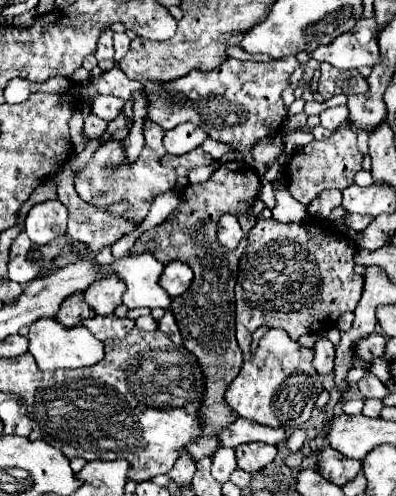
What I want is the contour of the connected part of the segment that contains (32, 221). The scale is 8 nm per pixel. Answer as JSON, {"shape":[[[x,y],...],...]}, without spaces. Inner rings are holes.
{"shape":[[[44,201],[34,205],[26,215],[26,233],[36,245],[46,245],[66,233],[68,211],[60,201]]]}

